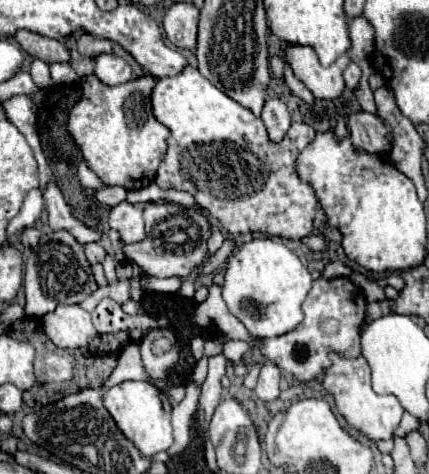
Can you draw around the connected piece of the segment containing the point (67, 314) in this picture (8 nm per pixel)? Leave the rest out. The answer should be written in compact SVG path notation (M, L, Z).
M78 304L60 306L54 312L48 312L42 318L42 324L46 336L58 348L82 348L98 334L92 326L90 312Z

